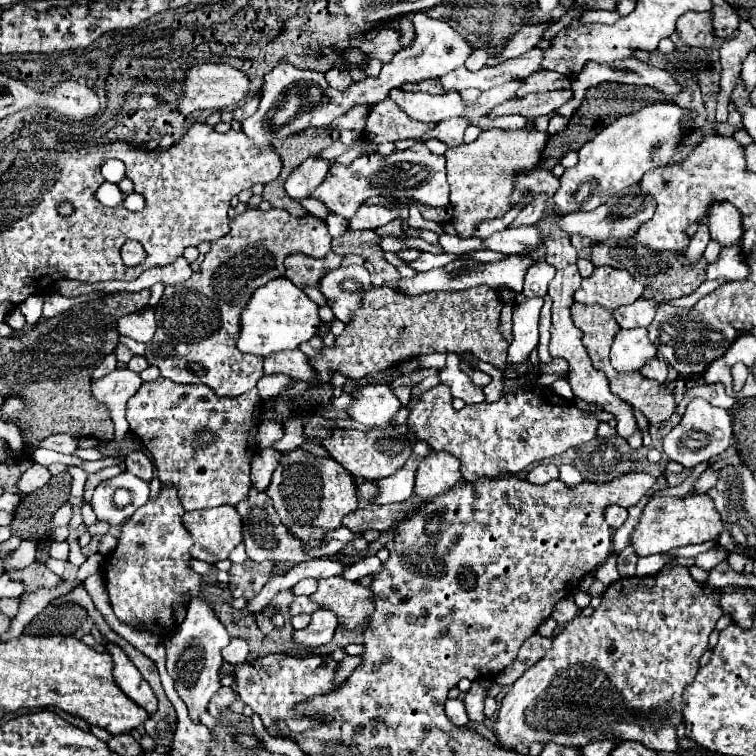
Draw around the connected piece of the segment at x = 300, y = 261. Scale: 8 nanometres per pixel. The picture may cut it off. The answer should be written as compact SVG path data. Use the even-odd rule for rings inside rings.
M335 252L327 254L327 258L309 258L307 254L289 254L285 258L285 276L299 288L303 288L305 284L317 286L321 276L327 270L333 270L337 266L341 266L343 258Z

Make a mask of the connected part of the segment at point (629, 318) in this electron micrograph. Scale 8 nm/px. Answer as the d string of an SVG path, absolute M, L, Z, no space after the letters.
M639 298L629 306L621 306L613 312L613 318L621 328L637 328L637 326L649 326L653 316L655 316L657 302L655 300L645 300Z

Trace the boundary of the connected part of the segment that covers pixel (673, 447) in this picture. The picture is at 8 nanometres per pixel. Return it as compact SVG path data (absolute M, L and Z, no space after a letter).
M693 398L681 422L663 438L663 452L669 456L669 460L679 462L685 468L695 468L699 462L711 460L721 452L725 452L731 444L731 438L733 438L733 430L731 430L729 412L711 406L703 398Z

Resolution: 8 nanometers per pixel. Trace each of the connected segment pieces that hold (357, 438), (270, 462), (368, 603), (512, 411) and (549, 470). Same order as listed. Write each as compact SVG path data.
M337 428L333 430L329 440L323 440L321 446L329 452L333 460L343 464L343 468L355 476L355 478L365 478L365 480L381 480L385 476L391 476L395 470L399 470L405 460L411 456L411 440L407 434L391 428L391 430L345 430Z
M259 448L253 462L251 462L251 484L257 490L265 490L267 484L271 482L271 474L273 470L279 466L279 458L281 452L273 450L273 448Z
M341 576L319 580L319 590L311 596L323 608L329 608L347 630L363 626L375 610L373 592L357 582L349 582Z
M437 384L431 390L423 392L421 396L411 396L407 404L407 408L411 410L407 426L415 432L417 440L427 442L433 450L445 450L457 456L461 462L461 476L467 482L475 482L483 476L487 478L513 476L537 460L559 456L573 446L593 440L597 436L597 426L599 426L599 420L595 416L579 410L573 402L563 400L551 388L539 388L539 386L521 386L517 392L505 394L499 402L471 404L461 410L453 410L451 402L453 396L447 384Z
M539 464L527 474L527 482L531 484L547 484L549 480L559 478L559 470L555 464Z

